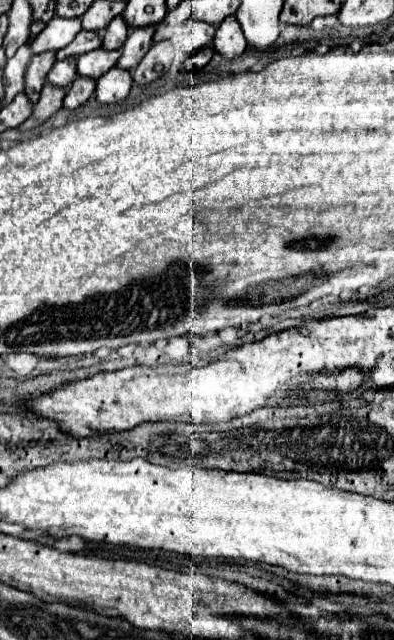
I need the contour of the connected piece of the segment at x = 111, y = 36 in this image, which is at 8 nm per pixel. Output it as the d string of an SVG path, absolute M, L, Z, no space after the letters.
M115 17L109 27L105 29L105 35L103 35L103 49L111 51L111 49L119 49L125 39L127 39L127 33L129 33L129 27L125 25L125 21L121 21L121 17Z

